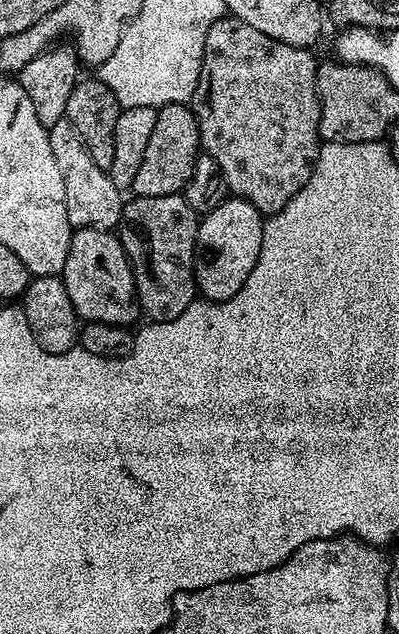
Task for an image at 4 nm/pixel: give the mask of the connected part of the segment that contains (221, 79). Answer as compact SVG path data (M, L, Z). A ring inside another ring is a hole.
M223 17L219 21L215 21L215 25L211 25L211 29L207 29L207 41L205 42L199 81L191 100L193 116L197 119L197 132L201 134L201 146L204 154L215 157L215 161L219 161L219 169L223 169L226 188L236 198L251 201L251 205L255 205L255 209L259 209L262 216L265 217L281 211L287 205L287 201L291 201L291 197L295 197L295 193L299 193L299 189L303 185L307 185L323 142L317 131L319 120L321 120L321 98L317 95L319 59L316 59L312 53L313 51L308 47L296 47L284 44L283 41L273 40L265 33L255 29L254 26L247 25L246 21L234 17Z

